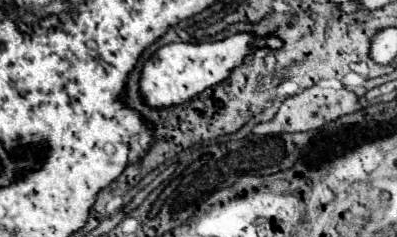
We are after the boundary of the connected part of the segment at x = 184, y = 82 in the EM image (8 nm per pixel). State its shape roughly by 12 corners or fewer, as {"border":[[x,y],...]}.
{"border":[[237,34],[167,44],[145,62],[141,94],[155,108],[223,82],[253,48]]}

